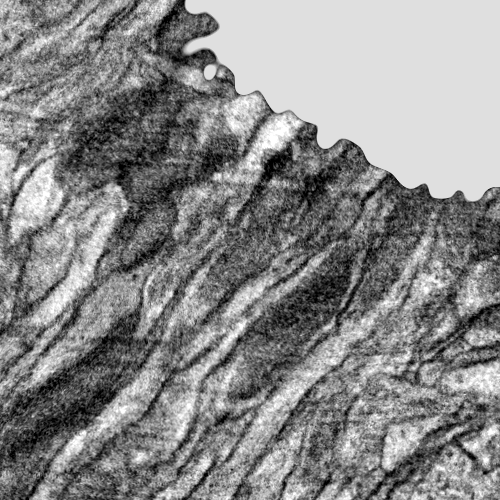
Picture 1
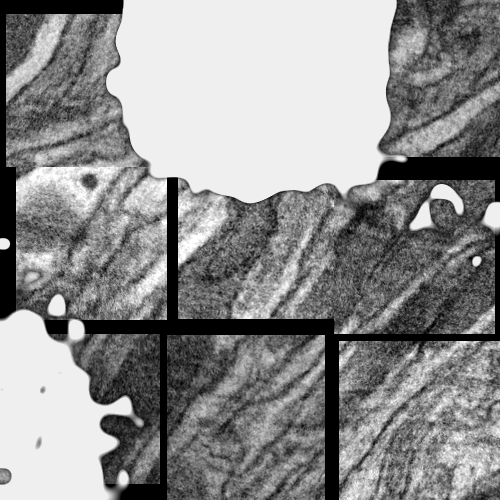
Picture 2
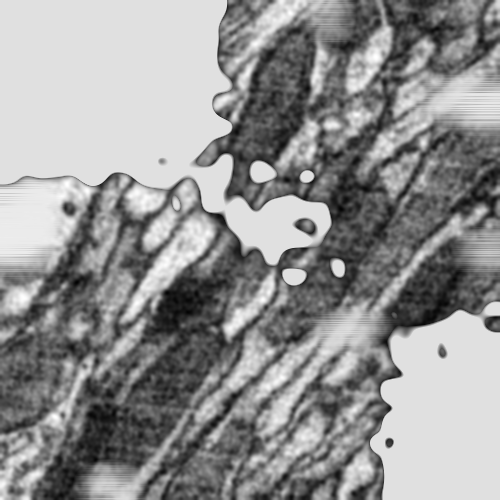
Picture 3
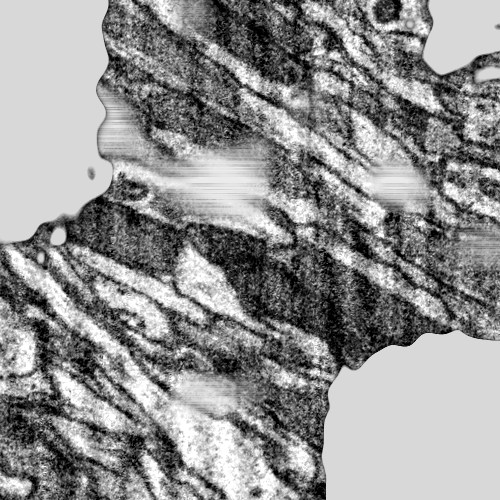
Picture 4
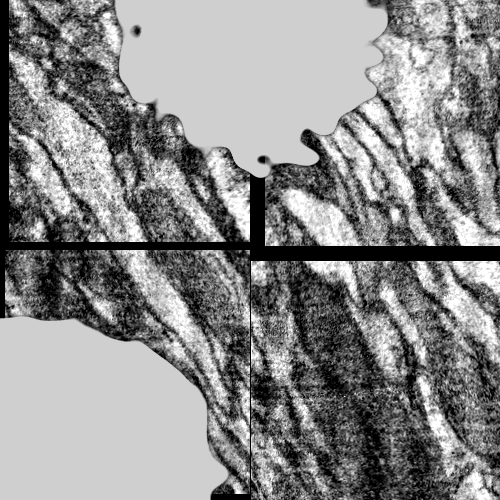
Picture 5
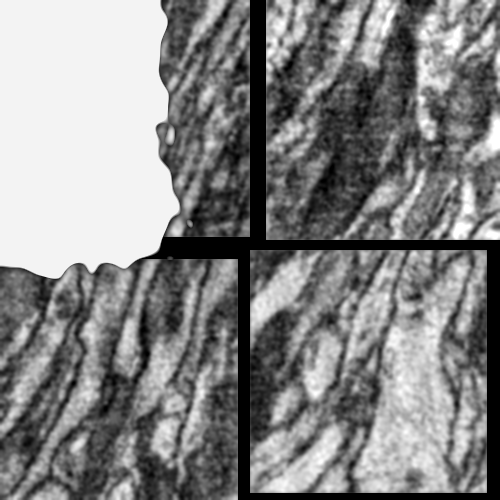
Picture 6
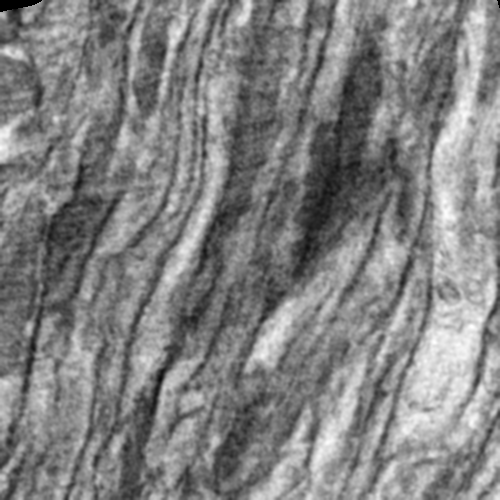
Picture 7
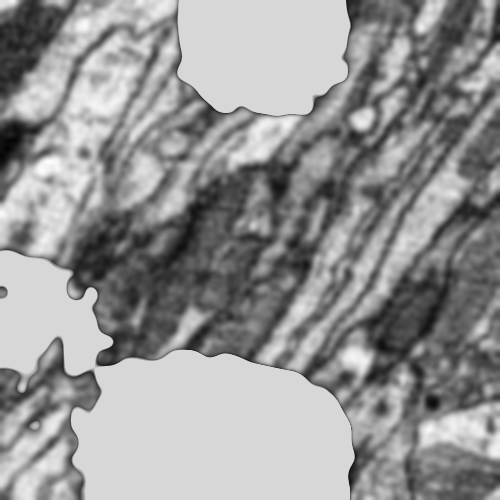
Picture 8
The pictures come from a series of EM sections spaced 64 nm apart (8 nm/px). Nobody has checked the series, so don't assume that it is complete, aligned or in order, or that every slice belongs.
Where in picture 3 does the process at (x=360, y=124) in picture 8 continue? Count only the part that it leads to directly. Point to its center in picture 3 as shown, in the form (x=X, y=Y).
(x=333, y=124)

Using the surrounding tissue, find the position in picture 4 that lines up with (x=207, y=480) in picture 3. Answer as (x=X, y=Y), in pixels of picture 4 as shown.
(x=453, y=255)

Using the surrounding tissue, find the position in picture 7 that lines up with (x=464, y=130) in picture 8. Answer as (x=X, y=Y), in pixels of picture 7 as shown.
(x=89, y=425)

